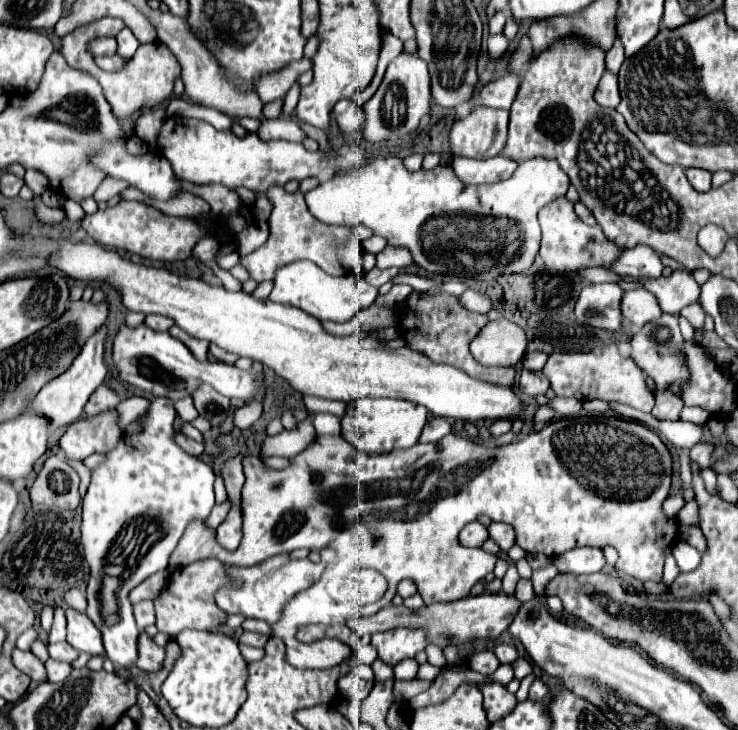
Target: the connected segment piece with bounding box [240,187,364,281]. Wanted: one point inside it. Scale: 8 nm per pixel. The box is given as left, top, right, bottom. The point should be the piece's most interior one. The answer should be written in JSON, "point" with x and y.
{"point":[294,234]}

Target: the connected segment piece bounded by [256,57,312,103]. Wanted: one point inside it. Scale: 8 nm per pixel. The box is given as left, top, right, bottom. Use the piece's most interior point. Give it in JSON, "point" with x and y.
{"point":[273,87]}

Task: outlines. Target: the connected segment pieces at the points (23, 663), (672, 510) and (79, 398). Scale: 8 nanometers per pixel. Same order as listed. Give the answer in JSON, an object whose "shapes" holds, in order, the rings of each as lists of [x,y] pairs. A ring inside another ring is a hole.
{"shapes":[[[[14,649],[14,651],[12,651],[12,663],[14,663],[14,667],[18,667],[22,673],[30,675],[30,679],[32,679],[34,683],[46,681],[46,669],[44,669],[44,663],[42,663],[32,651],[20,651],[20,649]]],[[[677,493],[670,495],[662,504],[663,512],[668,518],[674,518],[684,503],[685,501],[682,494]]],[[[108,325],[100,327],[82,345],[82,349],[80,349],[78,357],[72,361],[72,365],[62,375],[52,379],[44,389],[40,389],[40,393],[32,401],[32,411],[40,411],[42,415],[48,415],[48,419],[52,419],[52,425],[56,425],[56,427],[70,425],[70,423],[74,423],[74,421],[78,421],[82,417],[84,405],[88,403],[90,395],[104,383],[104,377],[108,373],[108,367],[106,367],[106,361],[104,361],[106,335],[108,335]]]]}

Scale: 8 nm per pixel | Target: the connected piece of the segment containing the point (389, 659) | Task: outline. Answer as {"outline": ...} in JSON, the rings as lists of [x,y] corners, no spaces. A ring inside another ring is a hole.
{"outline":[[[396,629],[396,631],[384,631],[384,633],[376,633],[372,635],[372,647],[378,651],[378,657],[394,667],[396,663],[404,661],[404,659],[414,659],[418,651],[426,649],[426,635],[422,629]]]}

